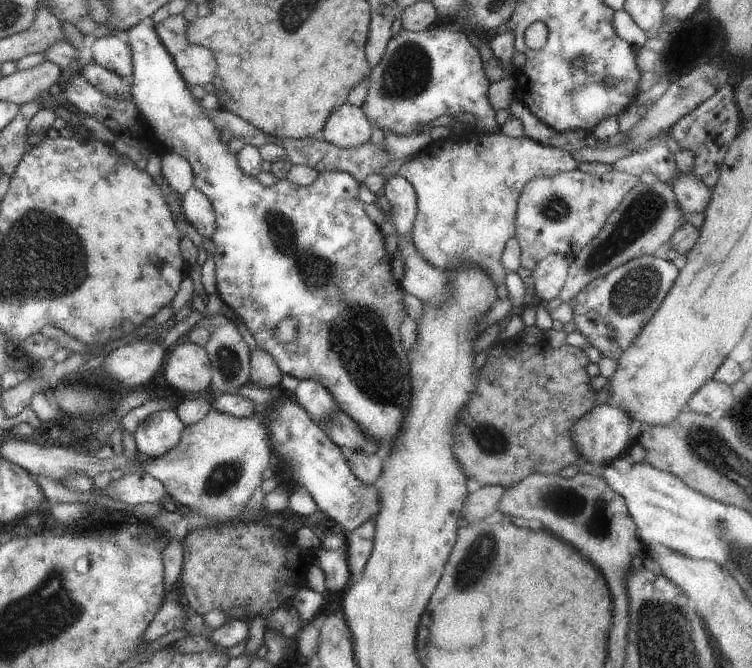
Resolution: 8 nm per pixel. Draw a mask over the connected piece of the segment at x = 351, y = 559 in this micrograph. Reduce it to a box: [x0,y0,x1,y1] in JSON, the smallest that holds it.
[345,520,374,584]

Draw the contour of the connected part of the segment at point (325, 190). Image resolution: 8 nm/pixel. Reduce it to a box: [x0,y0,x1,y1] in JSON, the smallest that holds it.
[118,21,411,458]

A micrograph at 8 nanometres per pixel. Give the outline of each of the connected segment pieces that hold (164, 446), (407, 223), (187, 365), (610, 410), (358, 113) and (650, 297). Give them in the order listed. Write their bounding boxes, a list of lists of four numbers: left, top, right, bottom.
[[132,409,183,458],[381,176,415,236],[162,338,211,393],[571,405,631,464],[320,106,371,148],[569,255,678,360]]

